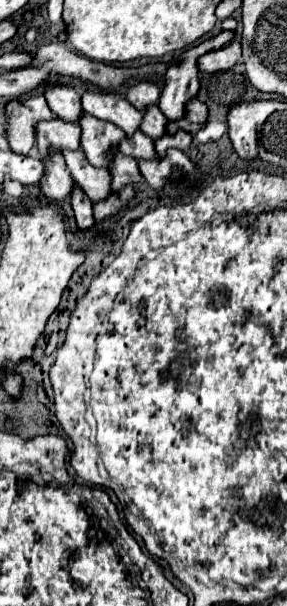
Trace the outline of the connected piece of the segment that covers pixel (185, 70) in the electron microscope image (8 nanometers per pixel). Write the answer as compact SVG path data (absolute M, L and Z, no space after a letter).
M222 31L216 37L196 45L194 49L186 51L180 59L178 65L172 65L166 71L166 85L162 91L162 97L158 101L158 107L162 113L166 113L168 121L178 121L186 115L186 101L192 101L198 97L200 83L198 83L198 67L196 59L204 53L210 53L214 49L220 49L228 45L234 39L234 31Z

